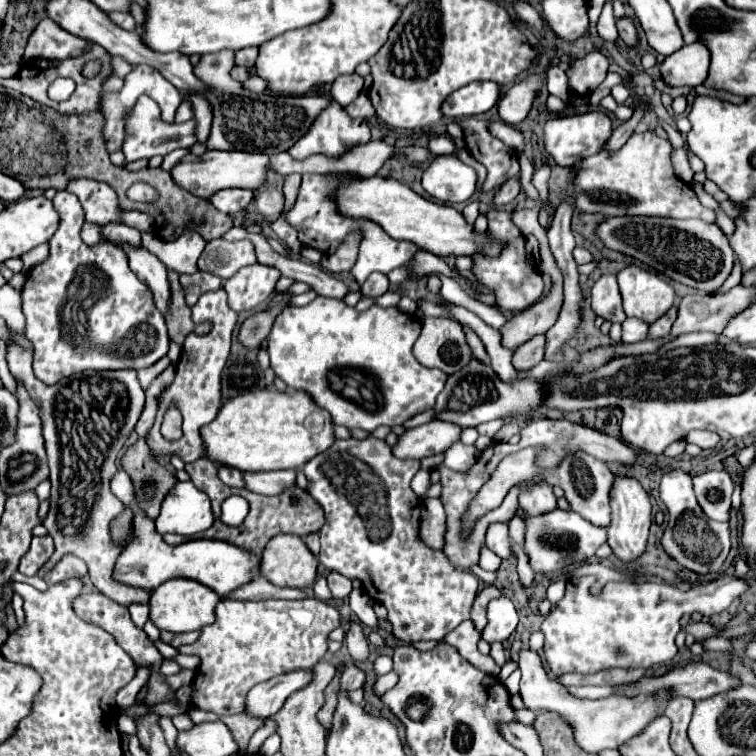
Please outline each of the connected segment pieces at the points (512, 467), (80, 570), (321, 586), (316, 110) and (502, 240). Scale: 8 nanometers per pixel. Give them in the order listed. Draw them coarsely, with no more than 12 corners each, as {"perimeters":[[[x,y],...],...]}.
{"perimeters":[[[535,448],[505,456],[461,518],[461,536],[535,474]],[[65,554],[51,570],[49,584],[83,578],[85,562]],[[318,577],[313,586],[314,594],[323,601],[332,598],[324,577]],[[233,50],[201,56],[209,150],[287,152],[331,96],[271,96],[229,76]],[[491,208],[497,256],[473,258],[475,282],[499,310],[525,310],[543,294],[511,212]]]}

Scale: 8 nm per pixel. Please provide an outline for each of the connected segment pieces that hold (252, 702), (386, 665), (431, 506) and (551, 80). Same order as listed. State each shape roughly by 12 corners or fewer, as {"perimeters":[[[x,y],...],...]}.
{"perimeters":[[[311,670],[283,674],[253,686],[245,698],[251,718],[273,716]],[[380,654],[373,662],[375,676],[387,674],[391,658]],[[439,498],[421,508],[421,540],[443,548],[445,510]],[[549,66],[549,94],[563,102],[571,100],[567,74],[559,66]]]}

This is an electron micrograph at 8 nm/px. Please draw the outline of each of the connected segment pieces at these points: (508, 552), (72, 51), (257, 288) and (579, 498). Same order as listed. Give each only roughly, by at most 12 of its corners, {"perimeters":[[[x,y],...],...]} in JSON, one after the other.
{"perimeters":[[[495,524],[486,546],[501,559],[513,556],[507,524]],[[51,18],[39,22],[25,60],[77,58],[89,40],[63,30]],[[251,264],[223,282],[237,314],[275,292],[281,272]],[[589,454],[567,456],[547,474],[595,526],[609,526],[615,476]]]}

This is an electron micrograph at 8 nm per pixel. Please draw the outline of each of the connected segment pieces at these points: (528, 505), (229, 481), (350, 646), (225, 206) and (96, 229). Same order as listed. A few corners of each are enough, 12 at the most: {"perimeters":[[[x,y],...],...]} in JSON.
{"perimeters":[[[549,484],[525,490],[519,498],[527,516],[541,516],[557,508]],[[219,470],[227,486],[245,488],[239,470]],[[359,622],[349,624],[345,634],[353,660],[367,660],[367,642]],[[217,190],[209,202],[225,214],[239,214],[253,190]],[[83,224],[81,238],[87,246],[107,242],[99,224]]]}

